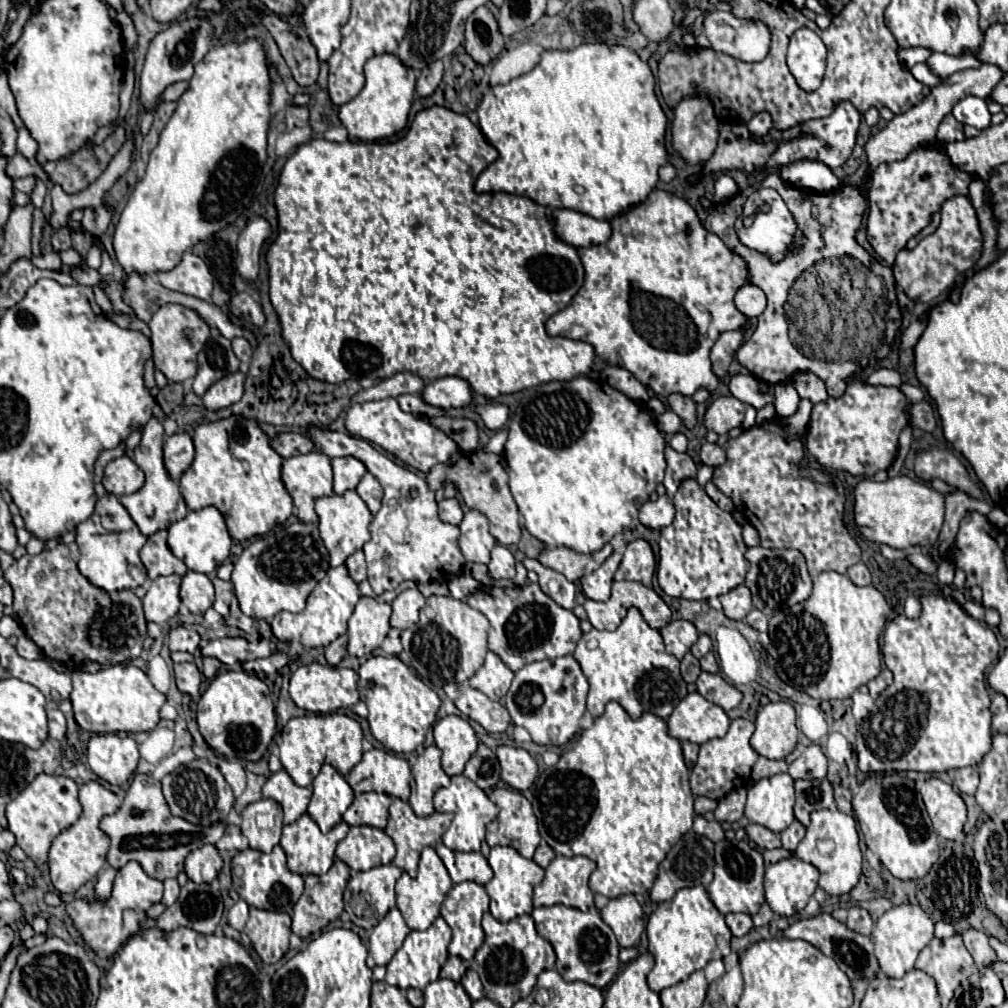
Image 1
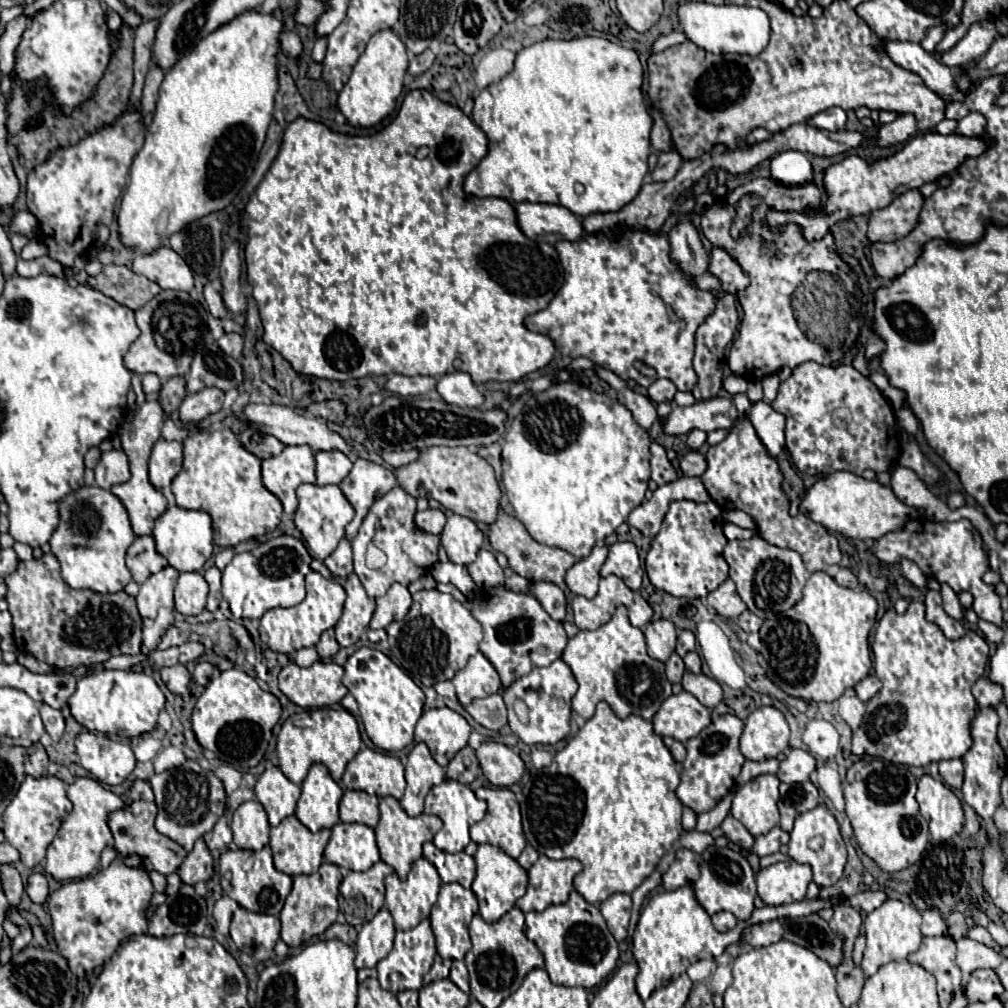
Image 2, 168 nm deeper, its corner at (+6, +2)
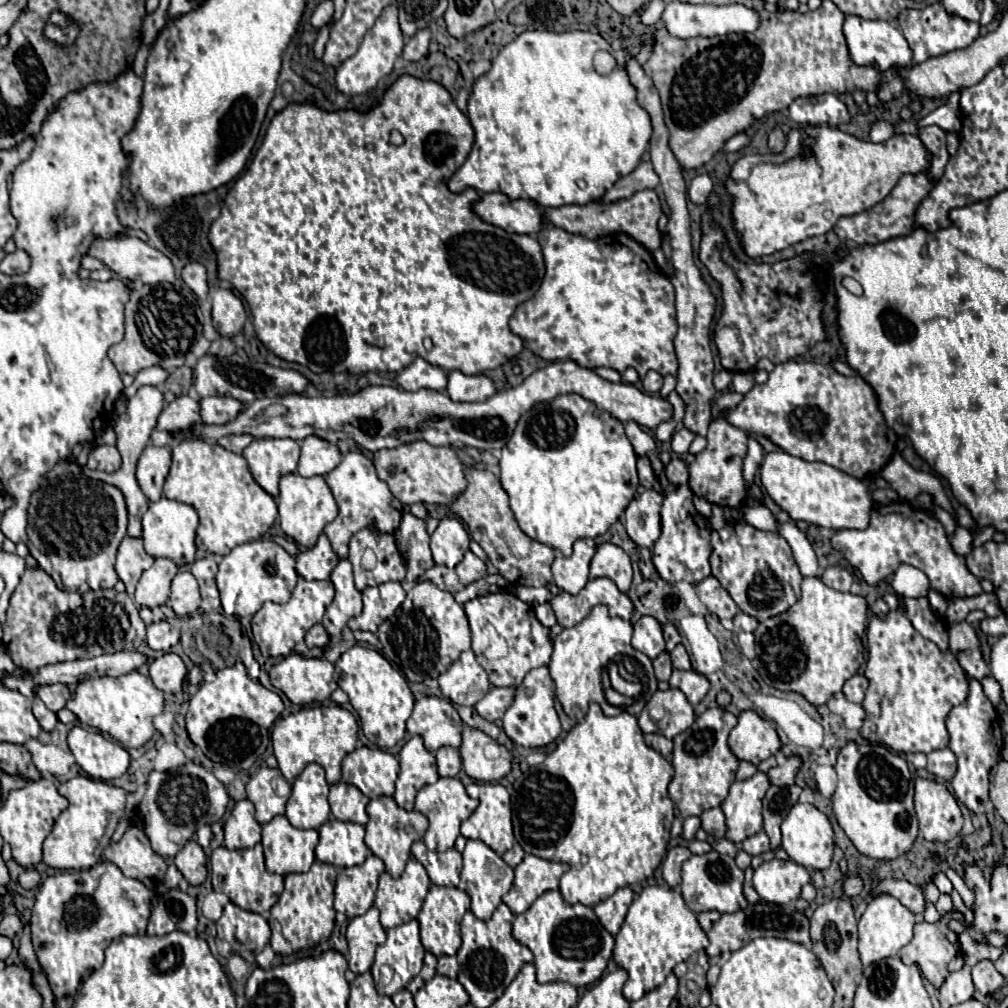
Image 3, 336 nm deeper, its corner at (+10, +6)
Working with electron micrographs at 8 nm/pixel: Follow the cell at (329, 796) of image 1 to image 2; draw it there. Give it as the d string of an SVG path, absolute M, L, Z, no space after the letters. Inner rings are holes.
M314 763L302 783L296 817L312 833L324 827L334 827L340 821L338 803L342 799L342 793L342 787L332 779L330 771L322 763Z

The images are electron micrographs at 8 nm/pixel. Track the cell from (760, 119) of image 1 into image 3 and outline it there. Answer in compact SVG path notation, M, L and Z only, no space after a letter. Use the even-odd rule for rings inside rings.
M736 133L736 135L732 135L726 143L724 143L724 147L722 147L722 151L724 153L734 153L734 151L738 151L738 149L742 149L746 143L750 141L750 137L746 137L744 133Z

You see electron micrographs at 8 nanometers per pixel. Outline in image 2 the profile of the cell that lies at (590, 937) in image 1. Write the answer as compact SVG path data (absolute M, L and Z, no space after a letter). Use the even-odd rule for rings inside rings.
M572 891L570 899L562 905L550 905L544 911L530 911L526 913L526 937L538 945L546 959L546 971L550 975L550 981L554 985L568 985L568 987L596 987L600 985L616 967L618 963L618 941L612 937L612 933L606 927L606 921L600 913L600 909L592 903L588 903L580 893Z

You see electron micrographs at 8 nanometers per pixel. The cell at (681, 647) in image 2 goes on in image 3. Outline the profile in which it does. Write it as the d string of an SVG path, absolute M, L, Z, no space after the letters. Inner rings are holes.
M666 623L662 631L664 631L664 641L666 641L666 651L672 651L680 643L680 633L672 623Z

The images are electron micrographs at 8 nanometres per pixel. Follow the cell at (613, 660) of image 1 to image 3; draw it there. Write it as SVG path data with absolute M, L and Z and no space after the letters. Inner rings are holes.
M596 605L592 607L590 615L570 627L570 629L562 629L562 633L554 639L554 653L548 665L550 677L554 679L556 685L556 699L560 701L564 713L570 719L582 721L584 715L588 713L588 705L590 701L598 703L604 711L604 715L618 715L618 707L612 707L606 697L604 697L604 689L602 689L602 681L600 681L600 671L604 667L608 667L608 663L618 661L618 665L640 665L640 703L646 703L652 693L656 691L656 677L652 671L652 661L636 651L630 645L632 639L632 625L630 621L624 621L620 617L610 617L608 609L604 605Z

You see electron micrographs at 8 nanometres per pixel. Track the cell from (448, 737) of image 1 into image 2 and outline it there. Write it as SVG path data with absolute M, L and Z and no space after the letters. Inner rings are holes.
M448 707L428 709L416 723L416 739L424 741L432 751L436 763L446 771L450 759L468 745L468 721Z

